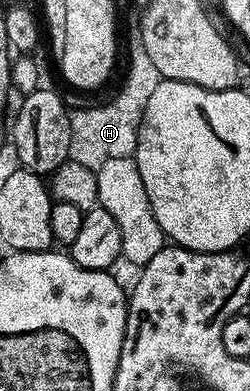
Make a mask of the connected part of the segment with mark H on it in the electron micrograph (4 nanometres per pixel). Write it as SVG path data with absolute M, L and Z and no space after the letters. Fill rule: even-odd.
M133 34L129 40L129 70L117 98L101 106L68 109L70 126L70 161L83 164L97 171L106 161L116 158L134 157L139 139L140 122L145 107L163 79L145 49L143 38Z

